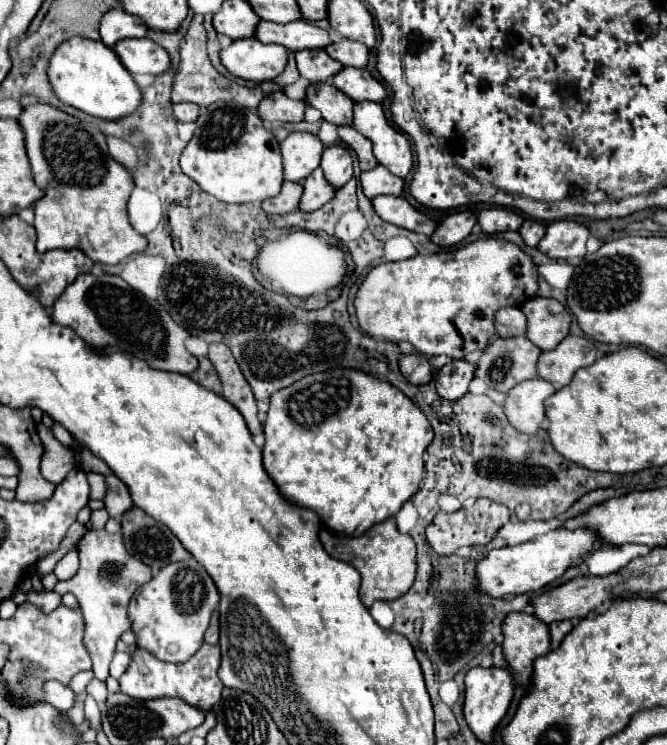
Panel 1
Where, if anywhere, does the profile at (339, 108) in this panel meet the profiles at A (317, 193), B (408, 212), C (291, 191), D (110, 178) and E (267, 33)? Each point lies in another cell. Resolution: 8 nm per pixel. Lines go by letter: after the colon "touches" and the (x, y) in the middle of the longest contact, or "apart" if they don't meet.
A: apart
B: apart
C: apart
D: apart
E: apart

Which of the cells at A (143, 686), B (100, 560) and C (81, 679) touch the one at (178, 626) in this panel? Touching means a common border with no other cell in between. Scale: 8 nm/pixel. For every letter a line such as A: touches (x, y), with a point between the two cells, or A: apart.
A: touches (169, 661)
B: touches (130, 598)
C: apart

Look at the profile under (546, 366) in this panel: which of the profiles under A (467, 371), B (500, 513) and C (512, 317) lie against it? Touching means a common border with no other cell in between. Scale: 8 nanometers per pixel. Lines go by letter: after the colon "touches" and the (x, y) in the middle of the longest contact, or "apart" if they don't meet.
A: apart
B: apart
C: apart

